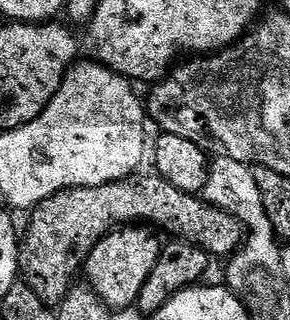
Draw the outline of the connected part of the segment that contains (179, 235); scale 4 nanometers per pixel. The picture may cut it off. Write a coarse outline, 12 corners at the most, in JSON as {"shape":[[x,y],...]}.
{"shape":[[161,176],[68,188],[28,213],[17,267],[61,304],[126,226],[228,258],[245,227]]}

